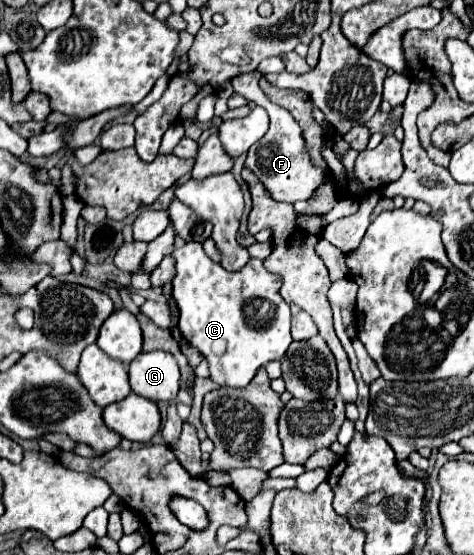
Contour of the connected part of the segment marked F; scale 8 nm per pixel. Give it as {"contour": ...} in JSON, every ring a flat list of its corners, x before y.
{"contour":[[249,72,249,74,239,74,235,80,233,80,233,90,241,96,245,96,247,100,255,100,257,106,265,108,269,118,271,118,271,126,267,130,267,134,255,142,255,146,251,146,251,150,247,152,247,162,245,166,251,168,251,170,257,170,257,178,265,184,265,188,275,196,275,200,281,200,281,202,295,202,295,200,307,200,311,198,313,190,319,188,323,182,325,182,325,176,323,176,323,170,315,168,305,152,305,146,303,146,303,136,301,136,301,128,297,126,297,122,293,120,293,116,273,104,265,94,263,90,259,88,259,80,261,80,261,72]]}

